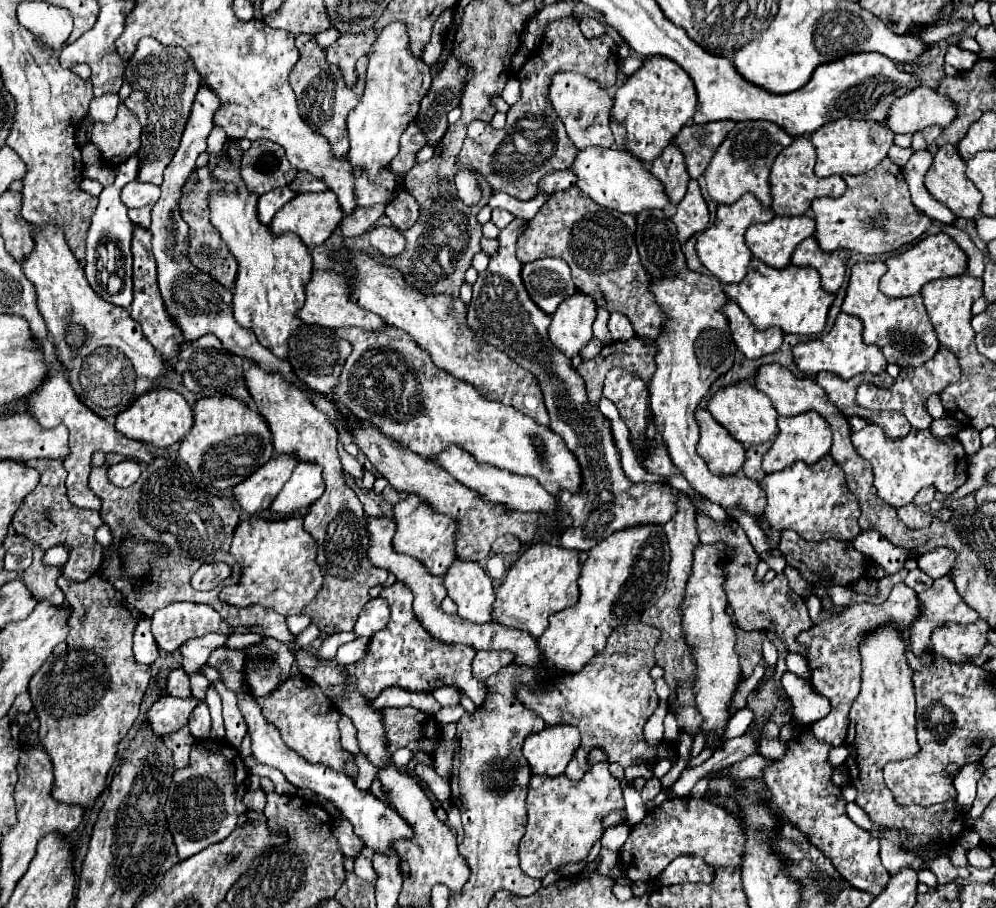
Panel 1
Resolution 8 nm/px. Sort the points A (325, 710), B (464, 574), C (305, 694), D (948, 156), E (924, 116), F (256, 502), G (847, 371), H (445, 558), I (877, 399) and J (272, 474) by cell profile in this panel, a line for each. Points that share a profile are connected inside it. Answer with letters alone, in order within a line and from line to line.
A C
B
D
E
F J
G
H
I

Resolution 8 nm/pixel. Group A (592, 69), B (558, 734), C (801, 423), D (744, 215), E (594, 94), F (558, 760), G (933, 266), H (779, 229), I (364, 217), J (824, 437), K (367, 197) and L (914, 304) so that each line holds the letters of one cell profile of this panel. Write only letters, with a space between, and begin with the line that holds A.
A
B F
C J
D
E
G
H
I
K
L

